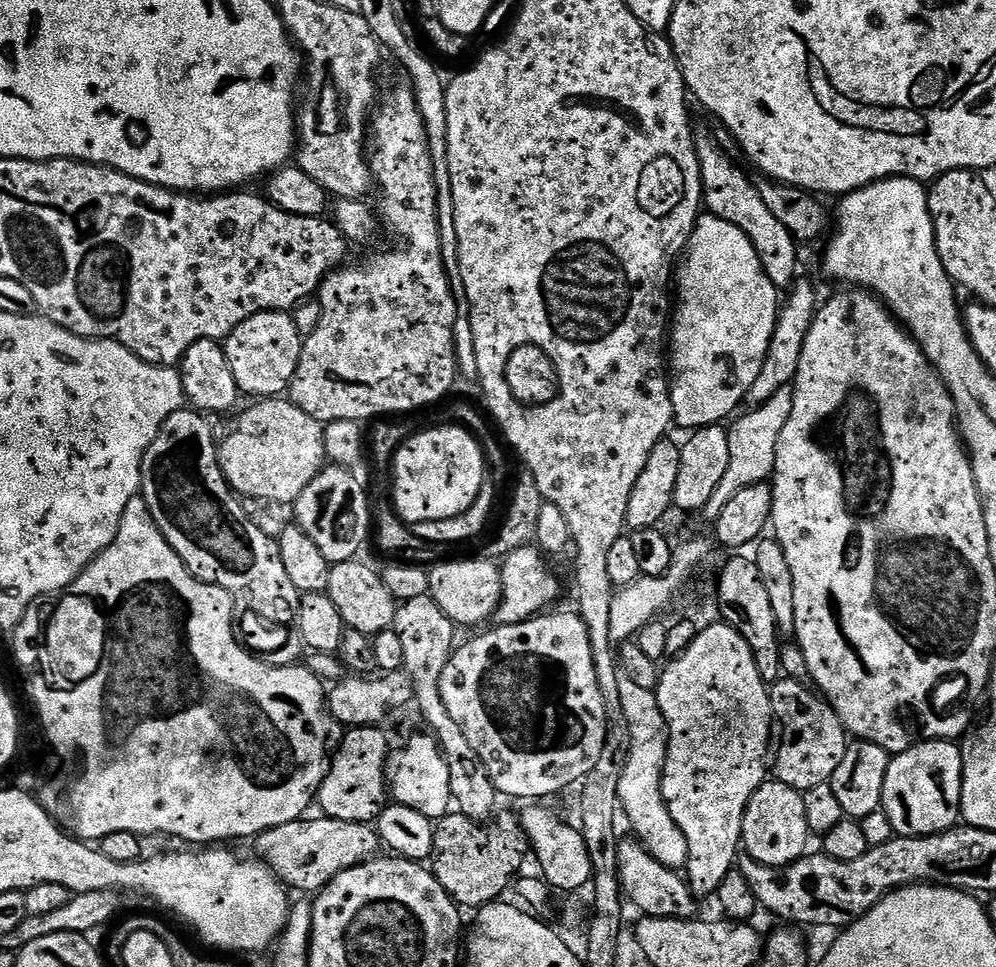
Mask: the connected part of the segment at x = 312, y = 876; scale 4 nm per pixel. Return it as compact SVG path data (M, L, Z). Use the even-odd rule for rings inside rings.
M317 817L301 818L272 827L254 840L255 853L274 870L285 887L293 891L300 890L302 894L319 893L342 870L373 859L382 846L379 833L373 825Z

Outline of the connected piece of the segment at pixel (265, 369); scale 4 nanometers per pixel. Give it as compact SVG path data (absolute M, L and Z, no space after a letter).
M259 312L246 318L246 322L235 328L222 345L234 382L245 397L280 398L283 392L285 395L291 389L304 341L289 313Z

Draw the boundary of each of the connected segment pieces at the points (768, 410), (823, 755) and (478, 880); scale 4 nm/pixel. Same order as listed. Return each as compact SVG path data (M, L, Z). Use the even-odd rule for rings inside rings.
M791 387L778 390L765 404L757 404L736 425L728 428L728 441L730 442L730 466L723 476L722 482L718 482L718 490L710 494L710 502L706 502L703 510L709 521L715 522L722 514L726 504L736 494L755 483L762 483L771 477L776 470L776 451L778 450L778 438L782 434L782 428L790 418L790 410L794 402L794 391Z
M783 677L769 689L773 717L782 724L782 742L772 766L773 777L802 794L831 781L850 743L844 724L809 685Z
M456 810L435 821L430 870L438 878L442 890L446 890L446 894L450 894L461 909L479 910L497 903L503 897L500 895L507 888L511 889L521 875L524 859L529 859L528 835L519 819L515 815L499 816L484 823Z

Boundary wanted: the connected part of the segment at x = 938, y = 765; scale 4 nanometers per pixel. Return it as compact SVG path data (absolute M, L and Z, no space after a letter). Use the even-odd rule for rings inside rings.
M925 740L891 757L882 811L896 827L896 836L936 836L957 827L965 757L959 746L951 740Z

